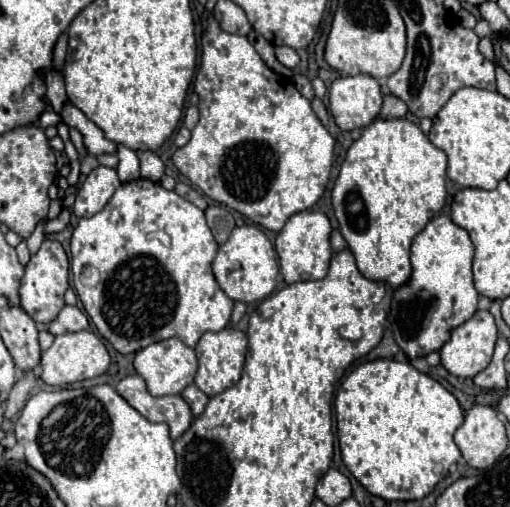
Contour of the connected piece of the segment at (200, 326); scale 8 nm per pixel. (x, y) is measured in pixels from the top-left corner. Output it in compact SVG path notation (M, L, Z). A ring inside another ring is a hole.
M146 178L120 184L104 210L78 220L70 240L76 294L98 332L120 354L132 354L172 336L194 348L204 332L218 332L228 326L234 302L222 292L212 274L216 252L218 244L206 224L204 212L174 190L166 190Z

